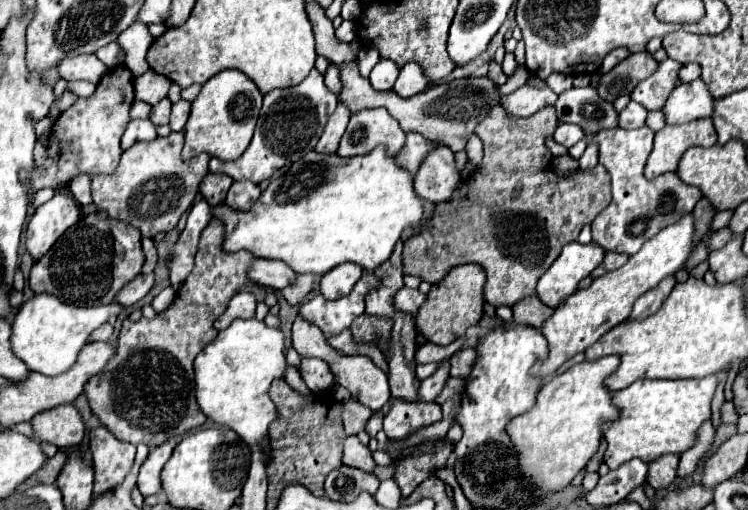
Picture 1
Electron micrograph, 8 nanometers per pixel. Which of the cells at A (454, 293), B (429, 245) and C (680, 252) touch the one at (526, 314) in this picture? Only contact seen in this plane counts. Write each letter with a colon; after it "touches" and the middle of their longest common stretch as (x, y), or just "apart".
A: apart
B: touches (522, 300)
C: touches (548, 319)

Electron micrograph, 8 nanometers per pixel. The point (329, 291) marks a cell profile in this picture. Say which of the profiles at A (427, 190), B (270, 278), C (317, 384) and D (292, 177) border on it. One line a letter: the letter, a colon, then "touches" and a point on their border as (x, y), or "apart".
A: apart
B: apart
C: apart
D: touches (342, 265)

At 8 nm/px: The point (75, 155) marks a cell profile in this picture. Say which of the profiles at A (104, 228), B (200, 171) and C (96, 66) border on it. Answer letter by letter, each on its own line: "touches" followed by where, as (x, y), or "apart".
A: apart
B: touches (113, 171)
C: touches (103, 76)

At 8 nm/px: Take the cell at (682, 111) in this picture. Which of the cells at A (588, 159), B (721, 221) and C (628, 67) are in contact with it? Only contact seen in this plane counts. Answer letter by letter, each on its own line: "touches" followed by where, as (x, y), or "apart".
A: apart
B: apart
C: apart

